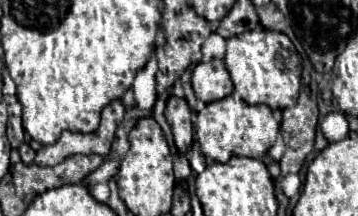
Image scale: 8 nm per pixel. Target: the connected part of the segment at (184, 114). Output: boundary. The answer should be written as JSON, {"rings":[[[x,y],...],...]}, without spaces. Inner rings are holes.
{"rings":[[[170,97],[168,107],[166,107],[166,119],[172,127],[176,149],[182,155],[186,155],[192,141],[194,141],[194,125],[192,125],[192,119],[190,119],[190,107],[188,107],[186,99]]]}

